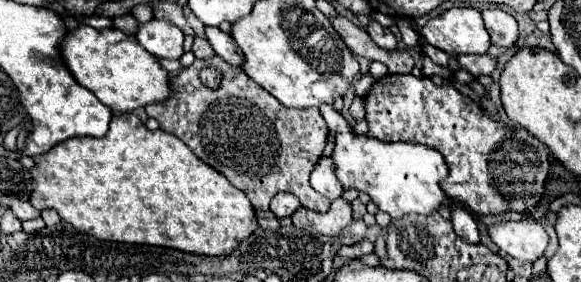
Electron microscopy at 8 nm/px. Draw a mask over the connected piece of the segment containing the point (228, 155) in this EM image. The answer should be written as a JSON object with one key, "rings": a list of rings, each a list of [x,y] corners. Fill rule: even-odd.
{"rings":[[[214,55],[208,59],[196,59],[190,67],[174,75],[170,79],[170,85],[172,85],[172,97],[168,97],[168,101],[148,105],[146,107],[148,117],[154,117],[160,123],[162,131],[168,131],[178,139],[182,139],[194,151],[196,157],[200,157],[204,163],[220,171],[234,187],[242,189],[256,211],[268,211],[270,199],[280,191],[294,193],[306,209],[312,209],[318,213],[324,213],[330,209],[330,199],[316,193],[308,181],[314,165],[318,163],[326,147],[328,127],[320,109],[288,109],[280,105],[278,99],[274,99],[268,91],[256,85],[242,69],[228,65],[220,55]],[[202,67],[216,67],[224,73],[222,85],[218,89],[208,89],[202,85],[202,81],[198,79],[198,73]]]}

